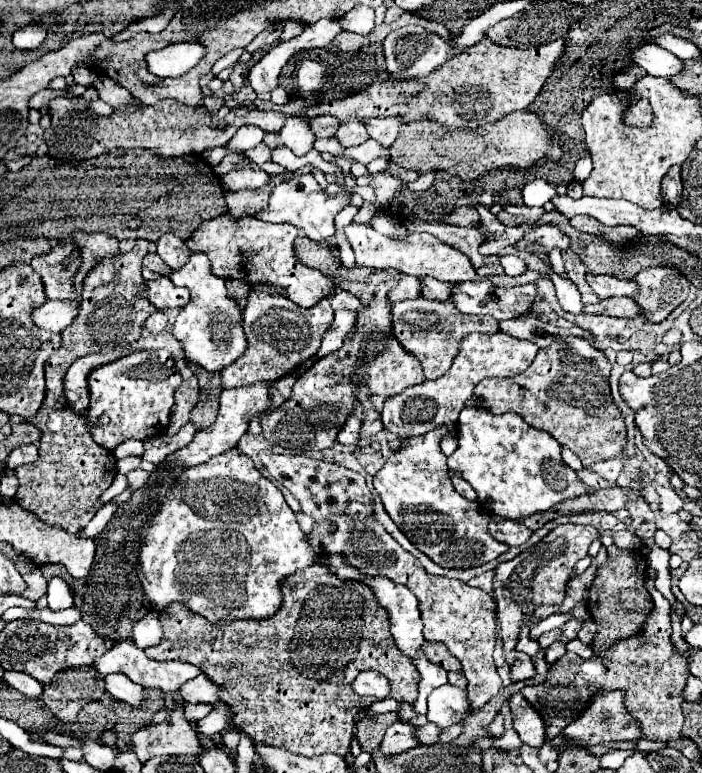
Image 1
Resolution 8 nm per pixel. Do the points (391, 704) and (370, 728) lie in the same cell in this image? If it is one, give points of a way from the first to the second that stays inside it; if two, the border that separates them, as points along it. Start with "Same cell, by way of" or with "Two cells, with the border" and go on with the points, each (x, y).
Two cells, with the border (372, 714), (378, 715), (381, 713), (396, 712)

